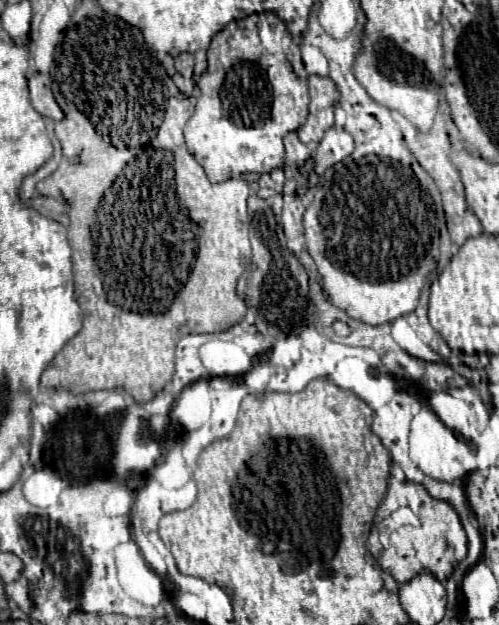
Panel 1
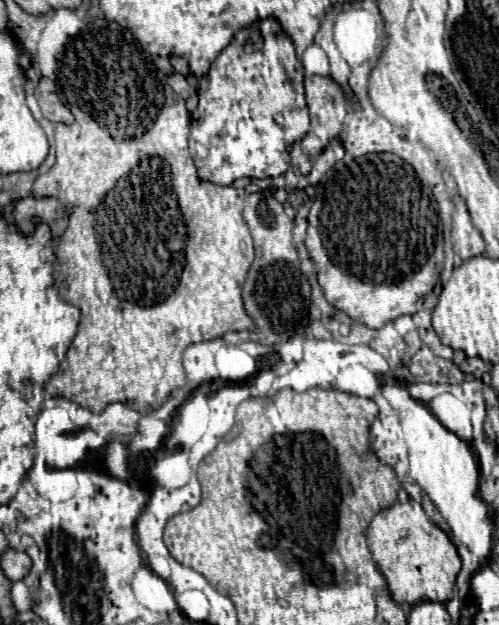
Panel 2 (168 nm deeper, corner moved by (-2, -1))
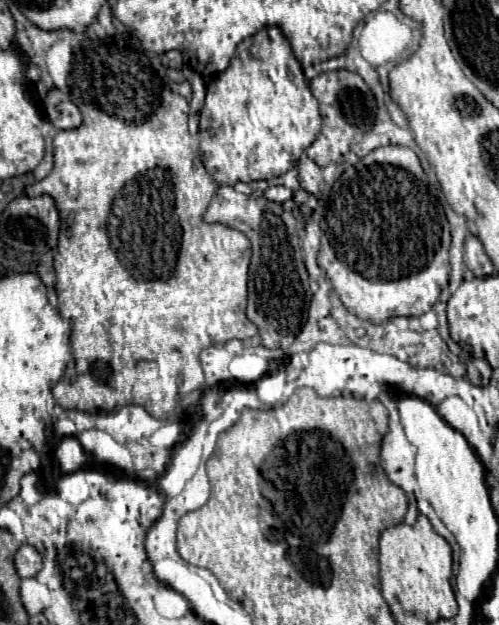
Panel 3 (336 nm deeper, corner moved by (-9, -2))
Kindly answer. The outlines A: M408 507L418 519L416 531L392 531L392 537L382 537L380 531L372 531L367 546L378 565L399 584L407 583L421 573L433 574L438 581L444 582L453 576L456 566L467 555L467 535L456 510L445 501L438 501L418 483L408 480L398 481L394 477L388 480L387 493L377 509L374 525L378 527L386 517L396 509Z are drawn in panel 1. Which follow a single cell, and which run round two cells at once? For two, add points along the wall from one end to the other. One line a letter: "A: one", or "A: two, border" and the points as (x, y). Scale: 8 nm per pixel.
A: one

